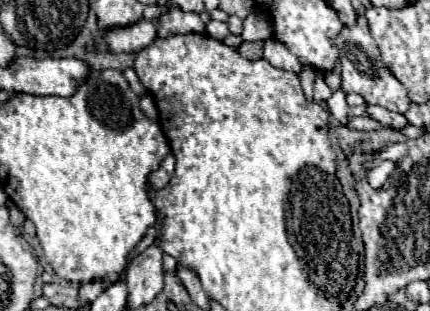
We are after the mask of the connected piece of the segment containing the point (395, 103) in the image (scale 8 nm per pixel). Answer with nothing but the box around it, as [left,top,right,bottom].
[335,16,411,114]

